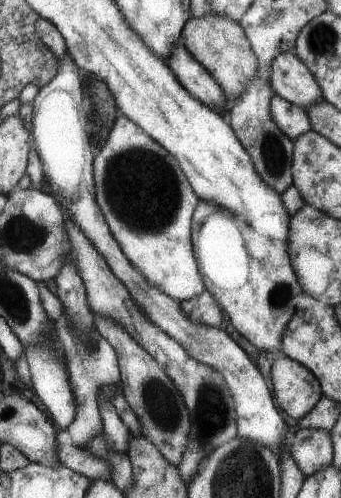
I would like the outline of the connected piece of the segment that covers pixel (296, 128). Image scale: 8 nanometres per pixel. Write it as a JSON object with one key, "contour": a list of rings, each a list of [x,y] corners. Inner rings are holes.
{"contour":[[[277,93],[271,97],[271,117],[277,123],[277,127],[293,141],[293,137],[305,133],[311,129],[311,121],[307,117],[307,111],[287,103]]]}

